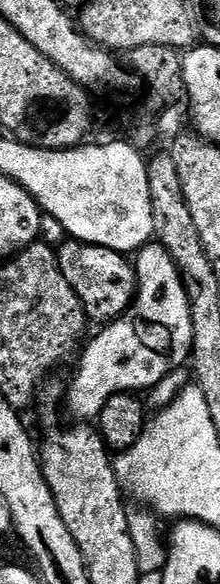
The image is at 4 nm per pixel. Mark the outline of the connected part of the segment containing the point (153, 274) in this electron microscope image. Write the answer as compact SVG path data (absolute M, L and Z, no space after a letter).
M159 243L151 244L134 259L135 299L118 320L105 324L101 328L104 330L83 346L84 354L83 349L79 354L76 378L66 389L66 406L76 419L99 418L102 407L106 407L106 399L140 389L150 391L189 360L193 323L188 293L171 255Z

